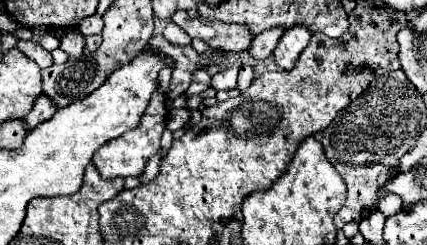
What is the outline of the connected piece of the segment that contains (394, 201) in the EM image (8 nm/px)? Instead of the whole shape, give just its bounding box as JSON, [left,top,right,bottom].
[377,193,403,215]

